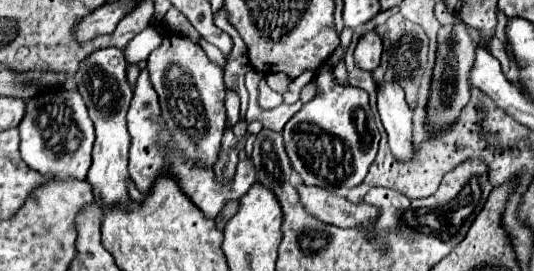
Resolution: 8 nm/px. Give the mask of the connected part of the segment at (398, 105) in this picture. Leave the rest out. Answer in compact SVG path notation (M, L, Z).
M397 82L377 84L377 110L381 124L389 134L389 148L395 158L411 160L411 154L415 152L411 144L411 108Z

